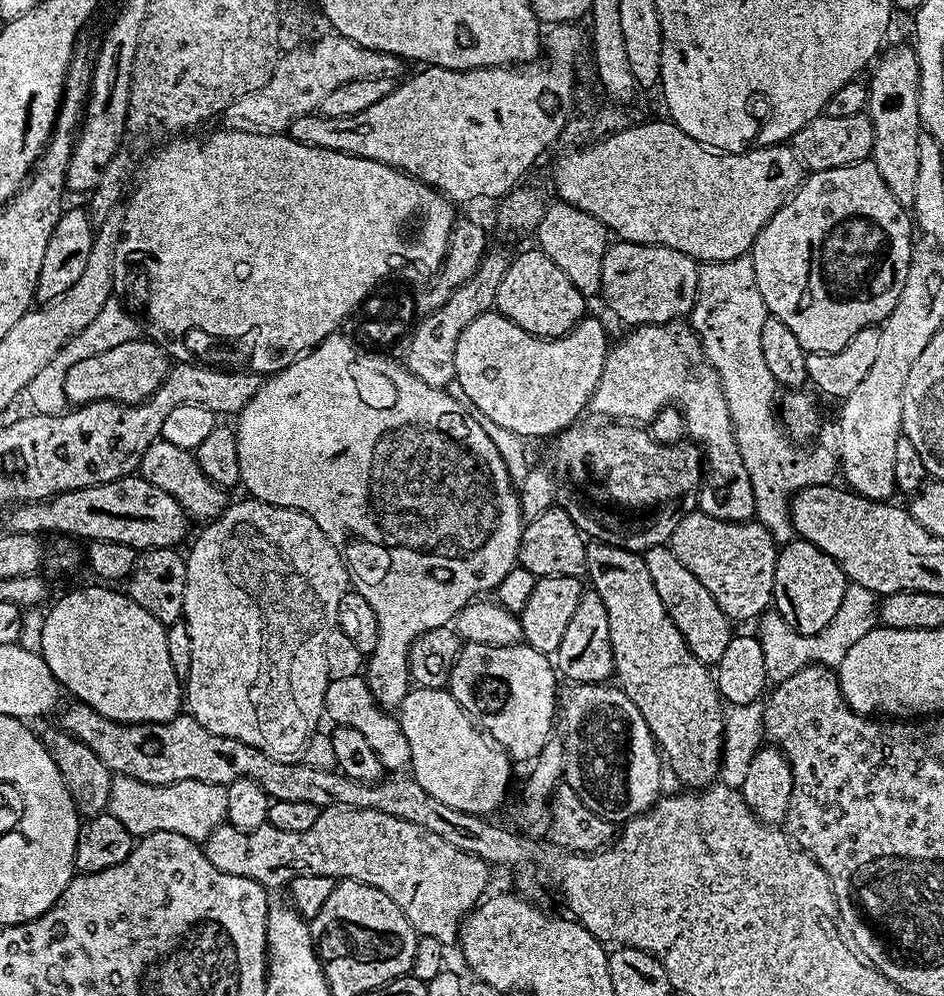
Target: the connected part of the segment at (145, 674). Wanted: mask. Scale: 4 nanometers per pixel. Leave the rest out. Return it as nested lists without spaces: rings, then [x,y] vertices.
[[[96,586],[100,588],[76,588],[68,592],[49,612],[43,613],[44,625],[42,626],[42,646],[39,653],[44,657],[46,666],[54,674],[54,678],[60,684],[65,693],[73,692],[75,699],[81,704],[89,704],[98,714],[102,714],[111,720],[117,720],[123,724],[157,724],[166,722],[181,711],[182,708],[182,680],[177,676],[174,666],[170,666],[170,650],[166,650],[166,628],[160,624],[142,606],[135,604],[123,591],[115,592],[112,586]]]

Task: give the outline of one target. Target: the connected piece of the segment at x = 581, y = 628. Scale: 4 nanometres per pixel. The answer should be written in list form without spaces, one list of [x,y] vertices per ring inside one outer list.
[[[585,590],[578,598],[578,606],[570,623],[566,625],[566,634],[554,654],[554,667],[561,677],[572,684],[603,684],[614,676],[612,647],[610,646],[610,622],[602,598],[591,590]]]

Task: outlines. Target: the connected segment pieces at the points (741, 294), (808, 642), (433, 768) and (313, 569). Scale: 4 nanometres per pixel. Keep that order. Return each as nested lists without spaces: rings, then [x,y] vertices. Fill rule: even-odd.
[[[747,255],[736,260],[708,262],[700,268],[698,294],[690,313],[690,323],[726,394],[738,450],[754,490],[755,519],[773,540],[787,542],[794,536],[790,511],[792,497],[803,488],[833,483],[838,476],[838,456],[828,448],[812,448],[807,452],[804,449],[807,447],[797,446],[786,435],[778,419],[778,385],[762,354],[765,315],[762,294],[758,294],[758,282],[754,278],[754,266]]]
[[[854,583],[845,585],[842,602],[834,618],[818,635],[803,635],[795,631],[775,610],[764,613],[757,623],[756,637],[762,646],[766,674],[771,683],[777,684],[796,674],[807,664],[821,664],[824,667],[838,668],[846,653],[859,639],[864,638],[878,624],[877,595],[864,586]]]
[[[413,687],[404,696],[398,709],[400,728],[406,734],[406,742],[410,742],[411,775],[426,790],[426,794],[434,794],[438,802],[446,802],[446,806],[454,806],[454,810],[472,812],[475,816],[492,814],[504,800],[508,792],[508,783],[512,780],[513,761],[503,748],[497,746],[477,725],[473,717],[458,706],[451,692],[443,688]]]
[[[243,498],[237,502],[229,503],[228,507],[216,517],[215,520],[205,523],[204,528],[200,532],[200,537],[192,544],[192,549],[186,552],[188,561],[188,569],[186,570],[186,602],[184,603],[183,623],[187,624],[190,630],[190,670],[186,677],[186,708],[193,718],[198,722],[202,722],[202,726],[206,726],[206,730],[210,730],[214,734],[222,734],[226,738],[238,738],[242,742],[246,742],[250,746],[254,746],[258,750],[262,750],[270,758],[281,760],[287,764],[297,763],[305,755],[306,745],[313,732],[317,731],[316,724],[325,715],[324,711],[324,695],[326,694],[326,686],[328,685],[328,671],[326,670],[326,638],[330,638],[330,634],[336,628],[336,619],[338,618],[338,602],[342,602],[342,594],[349,591],[350,588],[350,572],[344,562],[344,557],[330,542],[330,538],[326,538],[326,534],[319,528],[314,521],[304,512],[299,512],[297,508],[279,508],[276,504],[268,504],[265,500],[257,500],[255,498]]]

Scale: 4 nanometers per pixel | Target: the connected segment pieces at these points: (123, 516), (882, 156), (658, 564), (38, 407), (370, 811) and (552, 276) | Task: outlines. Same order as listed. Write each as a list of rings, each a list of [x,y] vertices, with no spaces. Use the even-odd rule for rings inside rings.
[[[139,474],[123,476],[105,484],[79,488],[73,492],[59,492],[56,496],[49,496],[47,500],[34,500],[31,504],[17,504],[7,516],[6,528],[10,532],[56,532],[52,534],[65,534],[84,542],[122,542],[137,550],[179,545],[178,542],[187,534],[190,523],[188,513],[174,497],[166,494],[166,490],[158,490],[158,486],[146,482]]]
[[[907,47],[892,48],[888,53],[885,51],[871,69],[872,80],[867,81],[866,115],[871,118],[874,126],[874,146],[870,159],[878,174],[882,174],[882,182],[890,186],[890,194],[894,194],[899,204],[910,206],[916,193],[918,138],[922,129],[918,114],[918,58],[915,47]]]
[[[659,544],[648,548],[642,555],[646,570],[650,570],[650,578],[654,578],[654,590],[658,590],[658,598],[662,598],[666,614],[670,614],[674,626],[678,626],[678,630],[686,638],[686,646],[690,646],[694,658],[706,665],[715,666],[722,658],[726,646],[730,646],[734,635],[728,615],[720,609],[718,602],[714,602],[710,590],[706,590],[706,586],[702,586],[702,582],[698,582],[698,578],[694,578],[694,574],[690,574],[690,570],[682,566],[682,562],[678,562],[671,547]]]
[[[114,296],[109,297],[106,305],[102,306],[102,310],[98,312],[89,326],[84,327],[78,335],[72,336],[64,344],[62,350],[46,366],[38,370],[38,373],[31,379],[26,389],[26,397],[28,396],[33,406],[31,409],[37,415],[57,416],[65,411],[68,404],[65,398],[65,378],[68,370],[76,362],[82,362],[86,358],[93,357],[94,354],[105,353],[106,350],[114,349],[137,337],[135,317],[123,306],[121,301],[119,303],[116,299],[117,297]]]
[[[331,804],[328,808],[321,808],[318,819],[314,821],[314,826],[310,826],[310,830],[301,832],[278,830],[269,823],[243,832],[225,822],[209,834],[202,847],[206,858],[210,858],[210,863],[218,866],[218,870],[250,878],[268,890],[280,888],[283,884],[285,887],[294,877],[310,874],[334,876],[340,880],[357,880],[374,886],[386,893],[400,907],[416,933],[420,936],[438,938],[438,942],[446,946],[457,943],[462,918],[467,916],[489,891],[487,888],[490,865],[482,858],[450,846],[450,842],[445,842],[438,838],[438,834],[426,830],[426,826],[414,826],[414,822],[394,818],[394,814],[382,814],[382,810],[377,808]]]
[[[533,250],[511,257],[502,283],[498,286],[494,308],[531,336],[555,338],[565,336],[585,319],[584,304],[586,298],[578,290],[574,290],[570,278],[566,278],[566,274],[562,274],[562,270],[554,266],[547,254]]]

